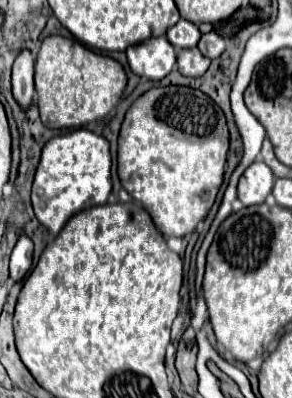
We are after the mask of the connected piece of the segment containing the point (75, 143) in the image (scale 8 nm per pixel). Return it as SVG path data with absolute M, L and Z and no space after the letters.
M74 129L64 135L52 137L42 149L32 187L32 205L38 221L50 233L58 235L66 221L78 211L107 203L112 191L110 167L110 145L104 137L88 129Z

